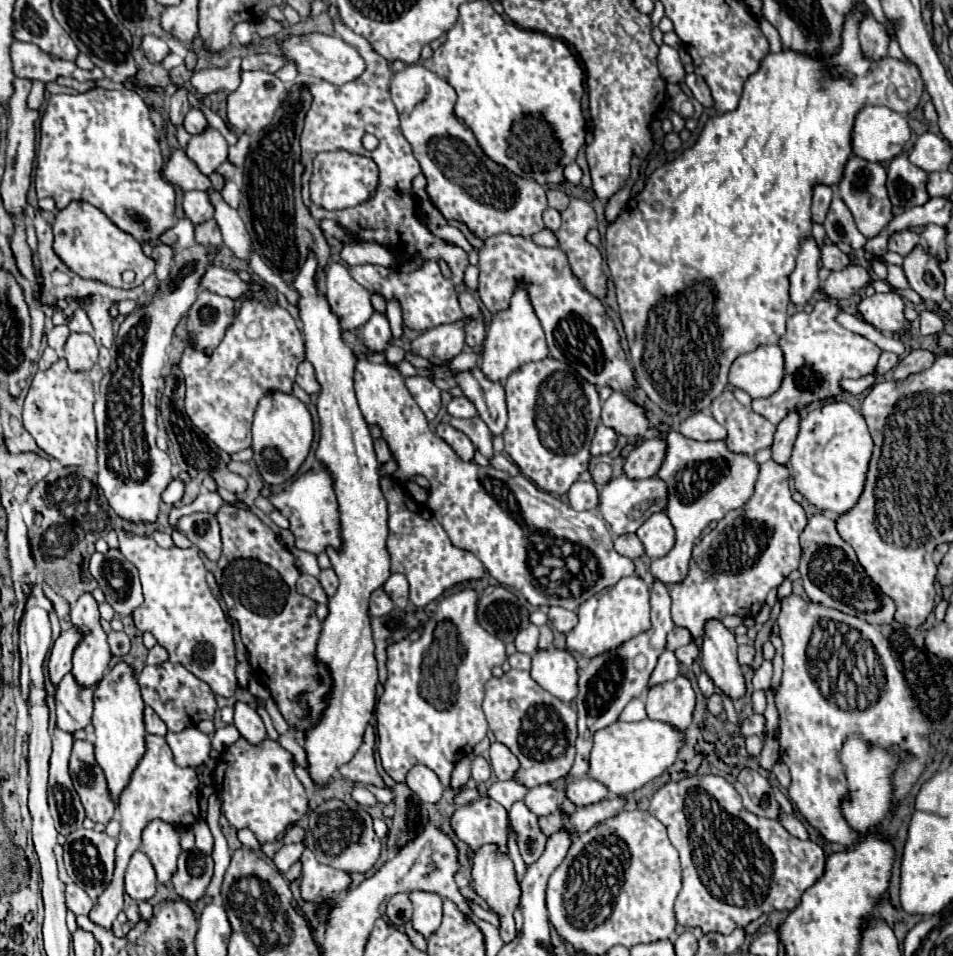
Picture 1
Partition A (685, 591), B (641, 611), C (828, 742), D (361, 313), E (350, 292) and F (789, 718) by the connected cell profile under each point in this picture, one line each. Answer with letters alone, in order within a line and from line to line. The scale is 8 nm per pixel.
A
B
C F
D E

